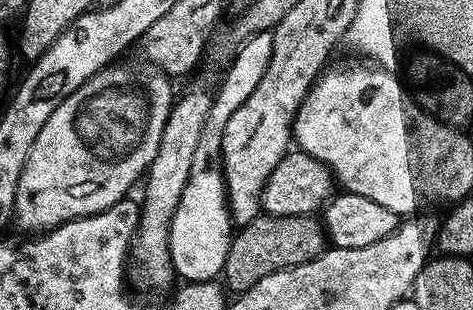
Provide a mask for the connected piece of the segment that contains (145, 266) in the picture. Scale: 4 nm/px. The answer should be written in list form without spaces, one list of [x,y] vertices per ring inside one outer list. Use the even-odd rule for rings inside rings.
[[[198,87],[175,102],[164,125],[164,137],[160,137],[160,149],[156,149],[156,157],[144,179],[146,196],[141,196],[140,199],[142,220],[138,222],[132,259],[133,262],[138,262],[138,275],[142,278],[143,285],[154,291],[169,292],[170,282],[175,282],[176,279],[174,261],[170,256],[170,226],[180,205],[184,187],[188,185],[192,173],[192,157],[196,154],[196,145],[200,142],[204,121],[208,121],[208,109],[213,100],[211,92]]]

